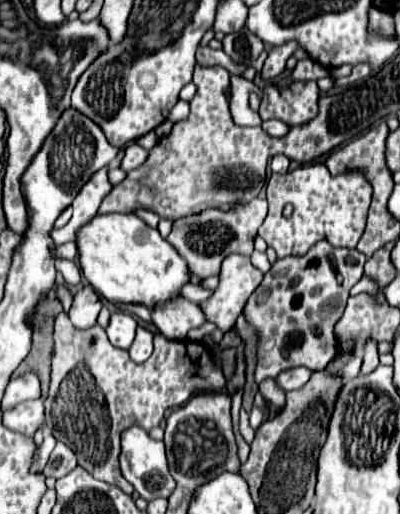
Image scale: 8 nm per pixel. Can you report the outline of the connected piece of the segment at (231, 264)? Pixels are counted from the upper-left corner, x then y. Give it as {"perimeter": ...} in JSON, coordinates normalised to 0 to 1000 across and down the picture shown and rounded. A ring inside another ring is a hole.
{"perimeter":[[[570,496],[555,508],[555,523],[550,523],[545,539],[550,539],[550,547],[545,547],[540,566],[515,586],[500,589],[500,601],[505,601],[505,609],[510,609],[510,617],[515,617],[520,628],[535,628],[555,648],[570,648],[585,636],[595,613],[605,609],[605,601],[610,601],[625,570],[650,554],[655,527],[645,527],[625,512],[625,500],[615,500],[615,496]]]}

